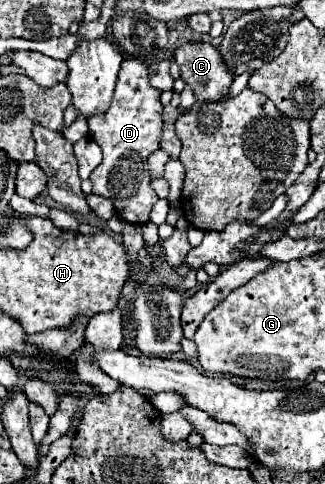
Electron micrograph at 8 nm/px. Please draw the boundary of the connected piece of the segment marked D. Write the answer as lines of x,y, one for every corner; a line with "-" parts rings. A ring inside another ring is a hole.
127,56
121,62
111,106
107,112
99,112
87,120
89,138
103,150
103,162
93,170
89,178
93,184
93,194
109,198
115,206
115,212
129,224
145,224
153,204
159,200
149,184
151,176
147,168
147,158
159,148
161,140
163,106
159,102
159,94
159,90
149,86
145,62

